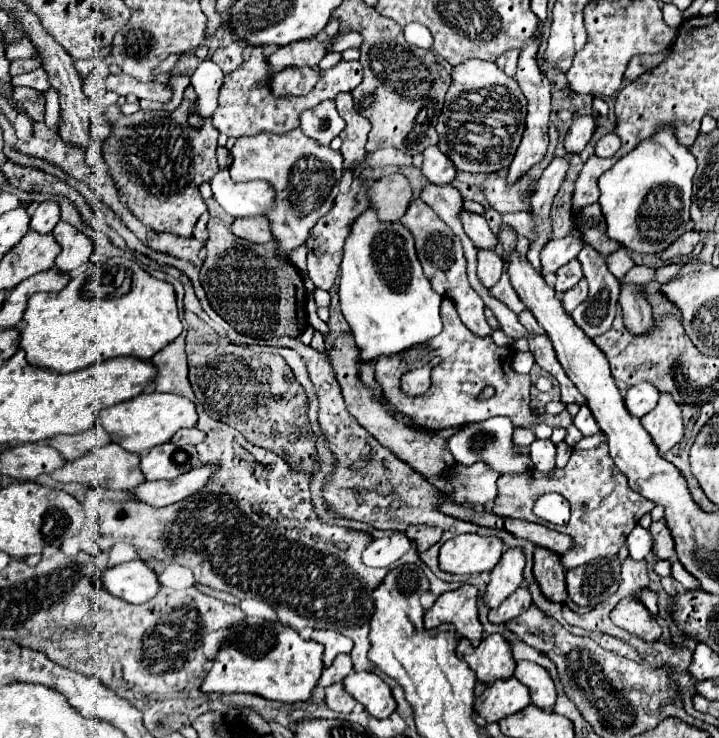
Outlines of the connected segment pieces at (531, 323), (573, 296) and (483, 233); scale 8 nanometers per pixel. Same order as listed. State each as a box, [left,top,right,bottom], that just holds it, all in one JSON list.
[[519,310,545,334],[563,278,589,312],[461,212,499,250]]

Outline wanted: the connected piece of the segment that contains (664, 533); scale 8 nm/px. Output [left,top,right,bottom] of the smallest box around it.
[651,520,675,560]

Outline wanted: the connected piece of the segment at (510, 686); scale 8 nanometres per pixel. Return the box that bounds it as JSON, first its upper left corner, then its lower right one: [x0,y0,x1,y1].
[475,678,531,722]

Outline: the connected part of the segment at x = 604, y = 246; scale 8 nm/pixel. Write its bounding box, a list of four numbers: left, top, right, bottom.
[575,204,621,256]

